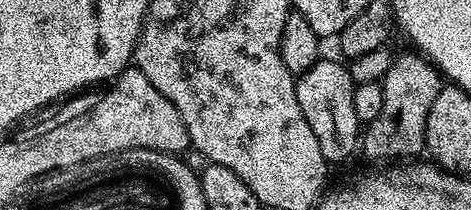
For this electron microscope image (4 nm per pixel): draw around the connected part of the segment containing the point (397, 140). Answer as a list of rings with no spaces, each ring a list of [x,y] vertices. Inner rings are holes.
[[[417,52],[402,54],[391,61],[388,72],[382,77],[382,91],[384,92],[384,104],[380,107],[380,116],[372,120],[365,127],[360,138],[360,154],[363,154],[374,164],[394,164],[399,160],[410,160],[421,155],[426,150],[426,125],[428,124],[428,111],[432,109],[432,103],[442,90],[444,79],[438,69],[427,58],[423,58]]]

